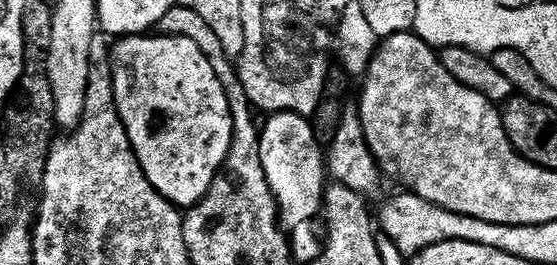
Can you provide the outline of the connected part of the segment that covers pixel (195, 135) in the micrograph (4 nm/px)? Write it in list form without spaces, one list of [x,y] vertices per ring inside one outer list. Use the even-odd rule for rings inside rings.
[[[145,33],[126,35],[115,42],[110,58],[116,108],[132,151],[142,165],[142,173],[146,173],[146,181],[150,181],[166,201],[181,209],[191,209],[206,197],[228,161],[234,121],[226,89],[222,81],[218,81],[218,73],[214,73],[214,65],[210,65],[206,53],[186,37]]]

